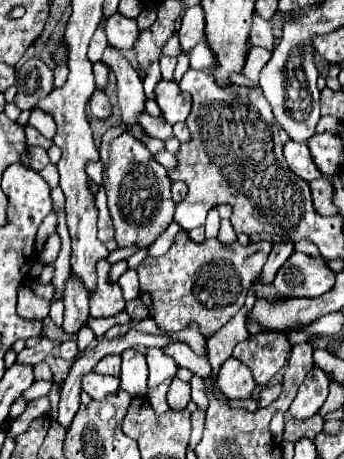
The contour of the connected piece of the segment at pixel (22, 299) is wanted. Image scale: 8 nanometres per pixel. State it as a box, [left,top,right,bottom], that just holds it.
[17,281,51,320]

